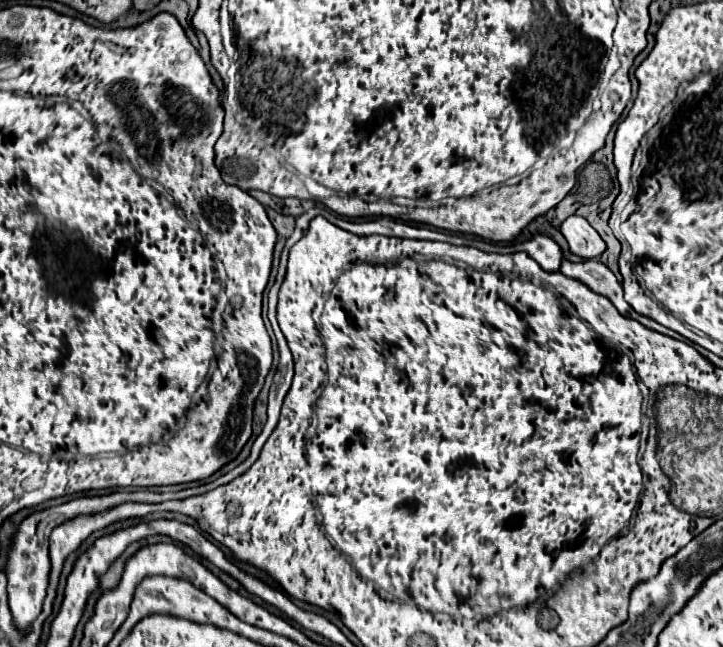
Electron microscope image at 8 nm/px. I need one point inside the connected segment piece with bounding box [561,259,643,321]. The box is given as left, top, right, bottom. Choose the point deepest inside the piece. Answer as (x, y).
(598, 277)

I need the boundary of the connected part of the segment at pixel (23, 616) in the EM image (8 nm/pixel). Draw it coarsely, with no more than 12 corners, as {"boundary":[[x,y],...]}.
{"boundary":[[149,489],[91,495],[33,511],[11,537],[5,575],[19,629],[41,613],[49,531]]}

